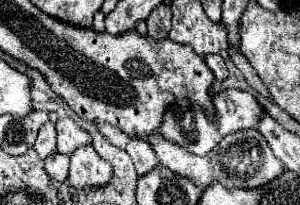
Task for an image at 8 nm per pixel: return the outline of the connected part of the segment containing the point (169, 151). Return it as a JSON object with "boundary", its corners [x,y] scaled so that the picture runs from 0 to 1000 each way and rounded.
{"boundary":[[[807,629],[807,639],[767,649],[687,766],[653,766],[640,746],[620,746],[613,717],[553,698],[553,678],[533,678],[533,659],[520,659],[520,649],[493,659],[487,678],[513,707],[507,727],[520,737],[520,756],[533,776],[533,805],[547,805],[573,834],[593,834],[600,854],[640,873],[673,922],[693,912],[693,893],[707,893],[707,883],[727,883],[747,912],[873,912],[947,834],[947,805],[933,795],[933,776],[920,776],[920,756],[907,746],[880,659],[853,629]]]}

